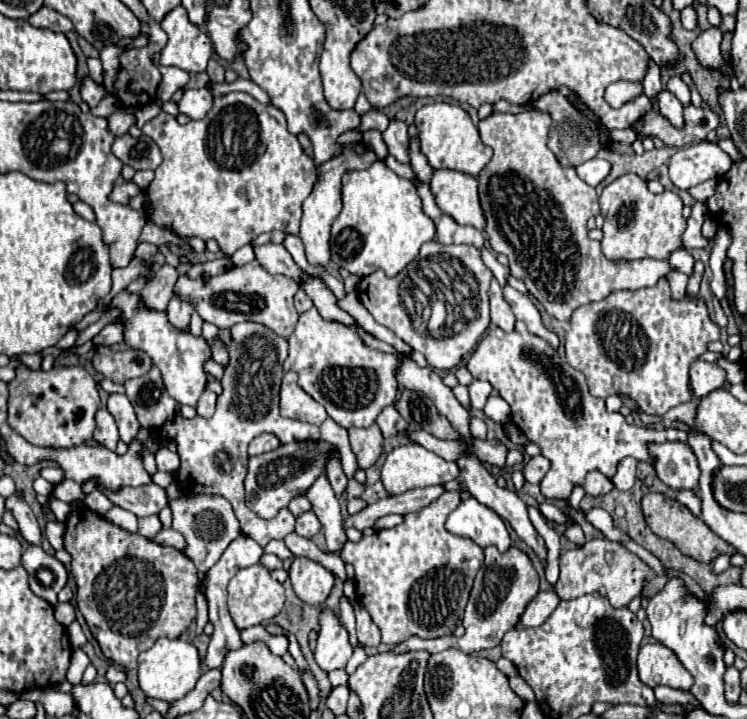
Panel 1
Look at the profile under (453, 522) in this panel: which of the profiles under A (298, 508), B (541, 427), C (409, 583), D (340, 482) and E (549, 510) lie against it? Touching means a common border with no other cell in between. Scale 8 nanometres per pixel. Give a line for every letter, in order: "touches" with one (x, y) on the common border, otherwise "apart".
A: apart
B: apart
C: touches (456, 534)
D: apart
E: apart

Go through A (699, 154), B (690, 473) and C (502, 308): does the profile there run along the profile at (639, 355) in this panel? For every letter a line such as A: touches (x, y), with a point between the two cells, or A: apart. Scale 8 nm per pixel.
A: apart
B: apart
C: apart

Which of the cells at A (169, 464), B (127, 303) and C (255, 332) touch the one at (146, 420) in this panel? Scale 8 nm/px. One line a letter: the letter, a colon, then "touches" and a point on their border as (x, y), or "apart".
A: apart
B: touches (165, 387)
C: touches (168, 420)

